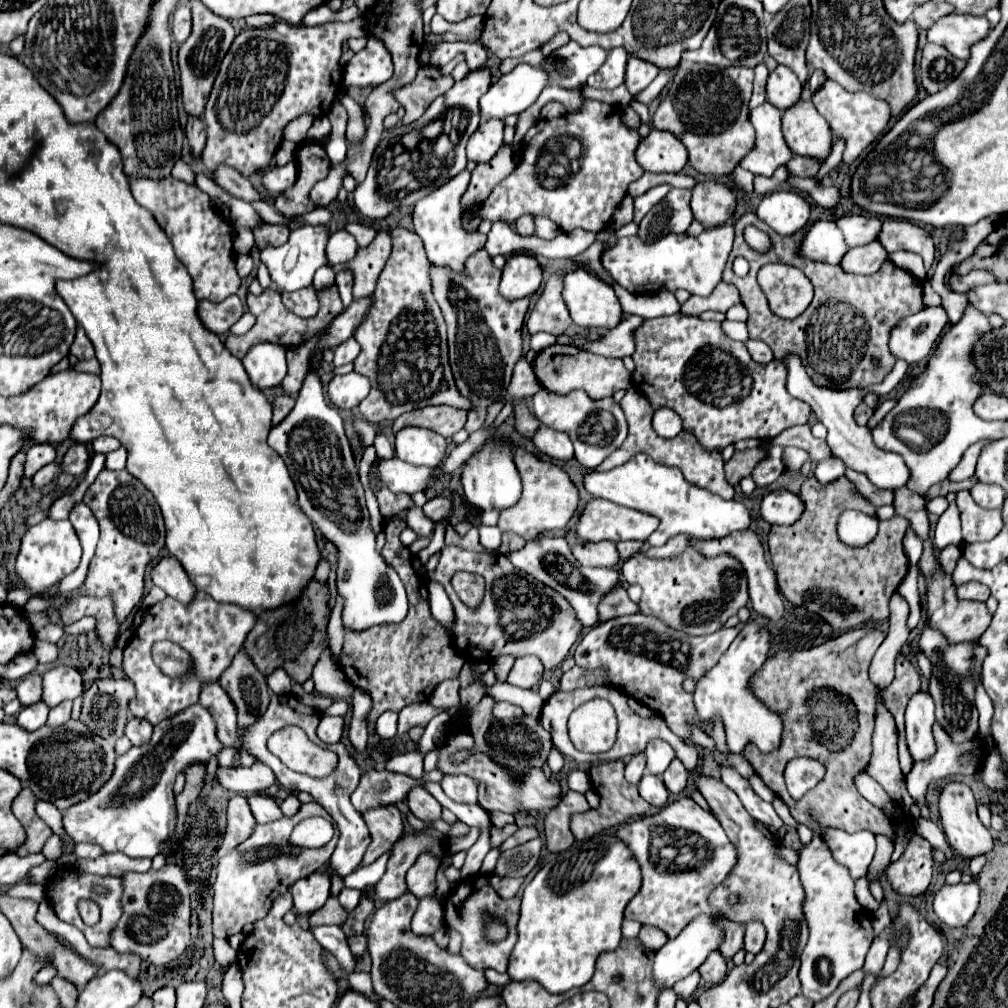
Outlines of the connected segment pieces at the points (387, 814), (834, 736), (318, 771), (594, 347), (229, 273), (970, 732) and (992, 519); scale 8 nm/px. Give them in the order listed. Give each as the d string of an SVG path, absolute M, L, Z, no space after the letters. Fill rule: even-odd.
M378 806L364 814L372 842L364 854L362 864L372 864L378 856L388 852L404 834L404 818L396 806Z
M856 628L808 650L784 650L770 656L752 678L756 696L776 712L784 714L784 738L782 746L770 754L762 754L754 744L748 744L742 754L764 784L788 802L794 820L812 826L818 834L822 834L824 828L834 826L846 832L866 828L874 834L892 836L894 822L888 820L882 810L870 806L854 786L854 776L866 768L872 750L870 738L874 730L876 688L868 680L868 666L882 642L880 636L880 630ZM798 756L822 762L826 766L826 776L800 802L792 802L782 774L786 764Z
M288 726L274 732L268 740L268 750L280 758L294 772L302 772L314 778L330 776L336 768L336 754L308 740L302 728Z
M626 316L614 330L606 330L601 339L585 344L580 349L608 358L622 359L635 350L632 332L640 326L640 316Z
M132 178L130 188L134 196L142 196L142 206L152 212L158 226L166 232L166 236L174 244L178 260L188 268L194 280L194 294L198 300L206 298L212 302L220 302L238 290L240 276L236 274L234 252L232 252L234 230L228 224L228 232L224 232L226 220L220 218L210 208L208 194L176 178L164 178L164 180Z
M924 628L920 636L920 648L926 654L926 658L934 666L934 676L928 684L928 692L932 694L936 702L936 722L956 740L960 742L972 742L978 734L978 710L974 706L974 670L980 666L976 660L972 660L972 644L954 644L950 646L946 638L932 628Z
M966 490L956 494L956 506L960 510L964 544L992 540L1004 526L1000 510L980 508L978 504L974 504L970 492L966 492Z

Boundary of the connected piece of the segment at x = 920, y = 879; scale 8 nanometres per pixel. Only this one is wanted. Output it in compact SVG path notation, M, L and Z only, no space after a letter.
M906 850L900 860L888 866L892 888L904 896L922 894L932 878L932 850Z

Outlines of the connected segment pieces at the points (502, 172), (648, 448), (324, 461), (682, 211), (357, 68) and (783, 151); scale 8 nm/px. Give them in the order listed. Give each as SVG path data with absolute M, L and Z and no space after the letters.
M504 144L490 162L478 164L474 168L470 186L462 196L462 208L472 208L472 204L480 206L490 196L494 186L498 186L514 168L516 166L512 162L512 146Z
M630 388L626 392L626 396L620 400L620 406L626 414L626 420L628 420L628 438L624 440L624 444L612 452L612 456L608 456L596 470L598 472L606 472L606 470L612 470L620 464L626 464L628 460L632 460L632 456L636 454L650 454L654 458L654 462L658 464L666 464L666 466L676 466L682 470L684 478L688 482L692 482L694 486L698 488L706 488L714 494L718 494L720 498L724 500L732 500L734 498L734 488L726 482L724 478L724 462L722 462L722 456L718 452L706 452L698 440L692 436L692 432L680 432L676 438L662 438L658 436L652 426L650 426L650 416L652 416L652 404L648 404L648 398L642 394L642 392L636 392L636 388Z
M372 296L354 298L326 328L318 334L318 344L310 356L310 372L306 374L292 412L276 424L268 434L268 444L284 458L288 472L296 484L298 504L322 536L336 546L336 588L344 598L342 622L350 632L364 632L378 624L400 622L406 618L408 600L402 580L396 570L376 550L376 534L370 528L370 514L364 500L364 490L358 480L358 468L350 442L344 434L340 412L328 406L322 392L318 368L326 350L336 350L342 342L354 336L356 328L368 316Z
M672 188L640 222L638 238L642 242L656 242L670 232L686 232L694 220L690 196L690 190Z
M368 36L366 48L346 66L344 86L378 86L392 76L392 56L376 36Z
M768 102L750 112L750 122L756 128L756 146L750 150L740 166L754 174L772 176L774 170L792 158L780 130L780 110Z

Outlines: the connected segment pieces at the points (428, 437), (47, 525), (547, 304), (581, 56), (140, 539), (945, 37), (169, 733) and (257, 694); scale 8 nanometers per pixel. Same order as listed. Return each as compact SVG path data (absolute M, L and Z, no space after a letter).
M420 426L396 432L396 456L416 466L438 466L446 458L446 438Z
M44 520L32 528L28 528L28 532L22 538L22 546L20 546L20 554L16 560L16 572L20 576L20 584L18 590L8 592L6 602L24 608L22 602L26 602L30 596L36 596L44 590L48 590L50 586L58 584L64 576L68 576L70 572L74 572L80 564L80 556L82 556L82 548L80 548L80 540L72 528L72 524L68 524L68 520Z
M552 272L550 274L550 278L544 286L544 292L540 294L532 314L528 316L526 328L530 334L548 332L552 336L560 336L572 324L568 306L564 304L564 298L562 298L564 276L566 276L566 272Z
M568 42L550 54L542 68L548 72L548 84L574 90L604 64L606 56L608 52L600 46L584 48L576 42Z
M104 468L96 482L86 490L84 504L88 504L100 524L100 540L90 562L86 582L74 592L112 596L116 604L116 618L122 624L144 596L146 566L154 562L164 548L164 518L152 492L126 470L112 472Z
M948 14L928 30L928 42L940 44L942 48L948 48L952 56L966 60L970 56L970 46L982 40L988 32L990 22L984 16Z
M194 704L180 714L160 722L158 726L154 726L154 734L148 744L130 748L126 754L116 758L116 768L112 776L96 794L88 796L88 800L82 800L80 804L74 804L64 812L64 832L72 840L72 844L62 844L62 852L72 854L76 844L88 842L98 844L104 852L122 852L132 858L154 858L166 848L176 830L176 804L172 796L176 774L180 774L192 762L206 764L210 756L220 752L220 748L222 744L216 738L216 724L210 712L200 704Z
M240 650L228 670L220 676L220 686L228 692L232 704L236 704L236 716L240 716L240 730L256 722L270 704L270 690L266 676L258 672L252 660Z

